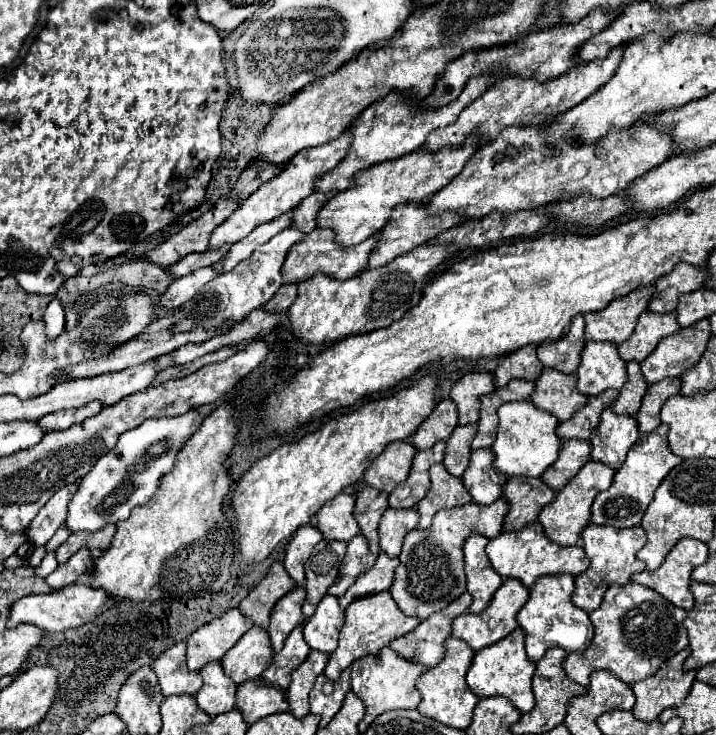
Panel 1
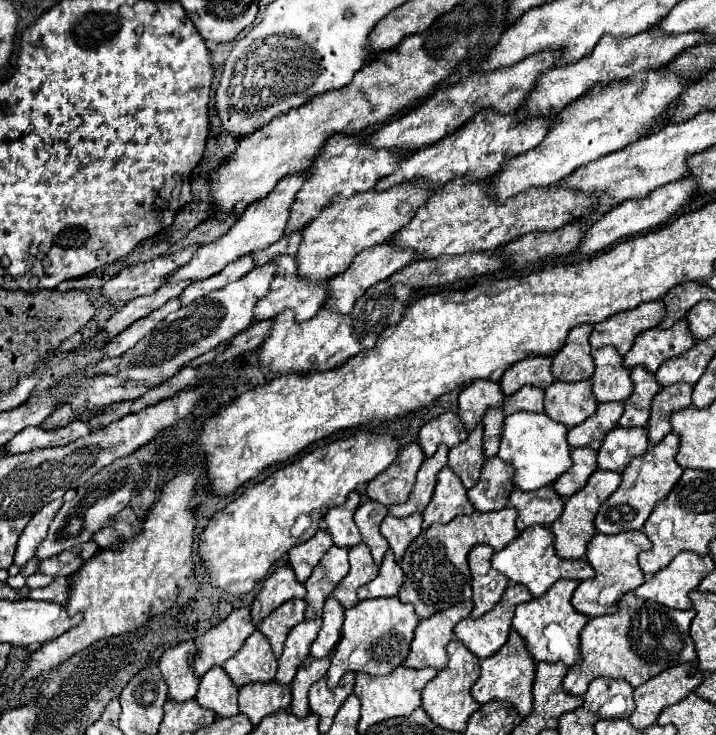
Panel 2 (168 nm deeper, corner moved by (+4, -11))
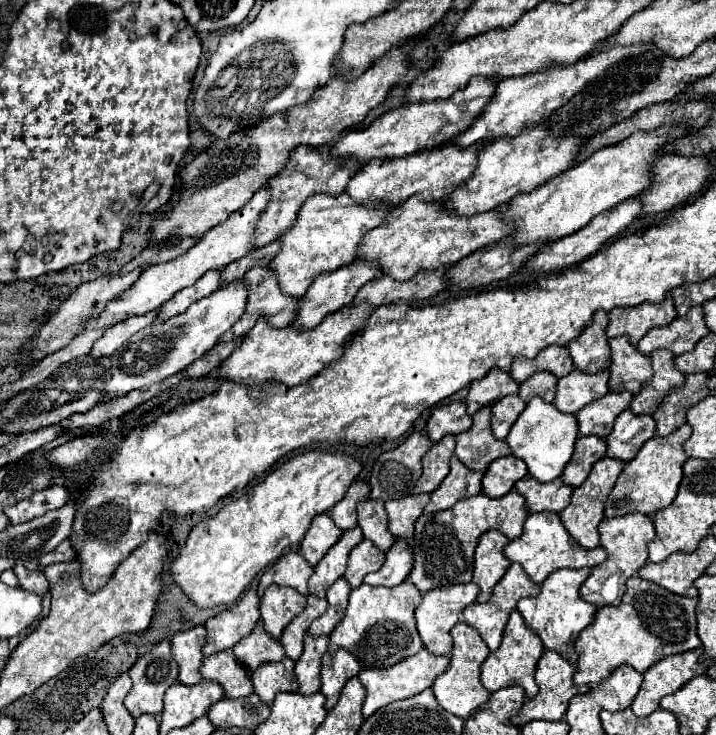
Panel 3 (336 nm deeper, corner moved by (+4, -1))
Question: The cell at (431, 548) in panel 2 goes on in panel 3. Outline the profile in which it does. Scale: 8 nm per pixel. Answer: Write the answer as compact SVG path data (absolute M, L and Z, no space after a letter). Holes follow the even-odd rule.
M508 492L502 498L488 498L486 494L476 494L468 500L456 502L452 508L424 514L416 522L414 530L414 568L408 574L408 580L424 594L434 590L436 586L450 586L450 584L466 584L472 582L472 562L474 562L474 548L478 536L488 530L498 530L510 540L522 534L524 520L528 518L528 510L524 506L524 498L518 492Z

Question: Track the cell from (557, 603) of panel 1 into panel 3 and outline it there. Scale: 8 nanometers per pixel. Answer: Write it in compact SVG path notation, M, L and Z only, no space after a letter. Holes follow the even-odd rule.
M588 568L556 570L544 580L544 584L540 588L540 594L536 598L522 598L516 606L518 612L524 616L526 624L540 636L544 648L566 656L566 660L570 664L576 664L574 642L576 642L578 634L594 620L594 614L596 614L596 606L590 604L590 602L584 602L578 596L580 584L588 578L588 574L590 574Z

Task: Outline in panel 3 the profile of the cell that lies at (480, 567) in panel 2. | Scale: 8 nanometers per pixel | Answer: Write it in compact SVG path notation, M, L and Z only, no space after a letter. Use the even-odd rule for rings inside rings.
M484 532L478 538L476 554L474 554L474 582L480 588L478 602L486 602L492 594L492 588L506 574L510 562L504 556L504 546L510 540L500 532Z

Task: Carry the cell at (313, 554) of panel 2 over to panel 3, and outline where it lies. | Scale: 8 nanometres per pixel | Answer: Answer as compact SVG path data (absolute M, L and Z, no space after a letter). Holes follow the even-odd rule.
M328 514L316 516L304 540L300 542L300 554L306 558L306 562L310 562L310 566L316 566L326 550L340 538L340 534L342 530L338 530Z

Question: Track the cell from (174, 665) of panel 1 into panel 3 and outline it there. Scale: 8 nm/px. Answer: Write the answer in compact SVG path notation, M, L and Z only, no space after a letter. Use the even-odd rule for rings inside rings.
M194 626L186 632L174 634L170 646L172 646L172 656L180 670L178 674L180 684L196 684L202 680L200 664L204 660L202 656L204 638L206 638L204 626Z

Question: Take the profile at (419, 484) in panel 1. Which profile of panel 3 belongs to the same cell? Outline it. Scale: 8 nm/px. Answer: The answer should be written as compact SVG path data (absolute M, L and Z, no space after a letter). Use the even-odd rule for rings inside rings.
M448 434L426 452L426 456L422 458L422 476L416 482L412 494L432 492L438 488L438 484L446 478L450 470L450 458L454 454L454 446L456 446L454 436Z

